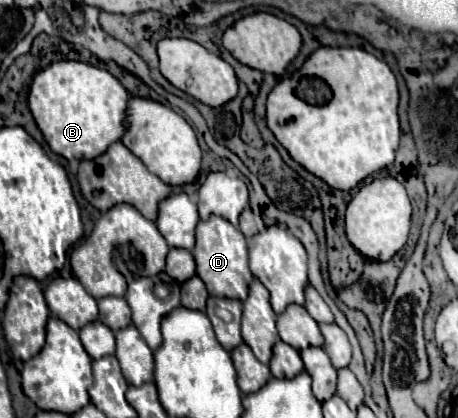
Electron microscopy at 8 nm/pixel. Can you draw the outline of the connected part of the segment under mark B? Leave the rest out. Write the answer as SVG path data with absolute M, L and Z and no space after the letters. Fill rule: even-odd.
M74 60L54 62L40 70L30 86L28 106L48 146L66 160L92 160L126 132L128 92L110 72Z

